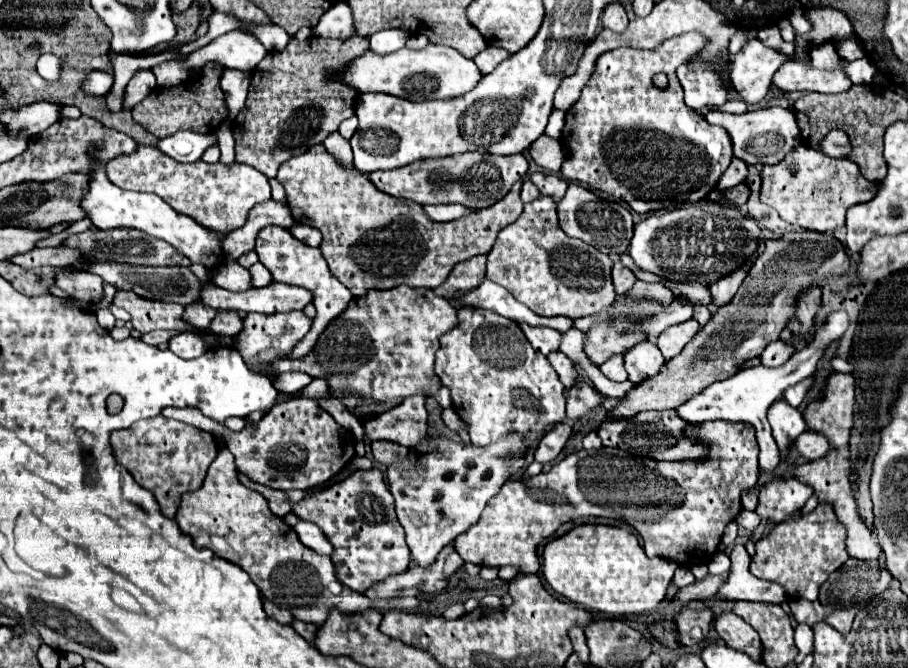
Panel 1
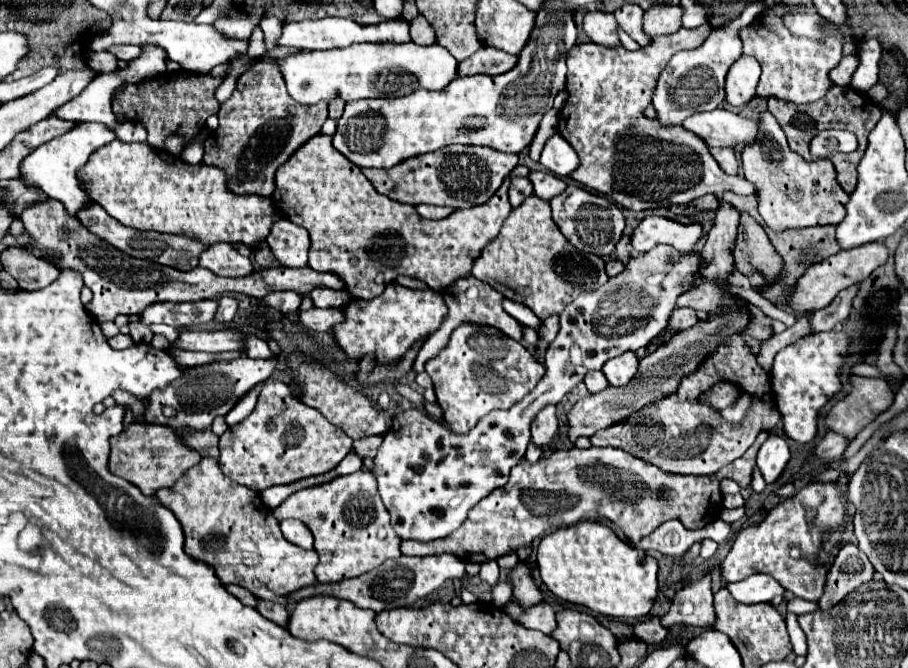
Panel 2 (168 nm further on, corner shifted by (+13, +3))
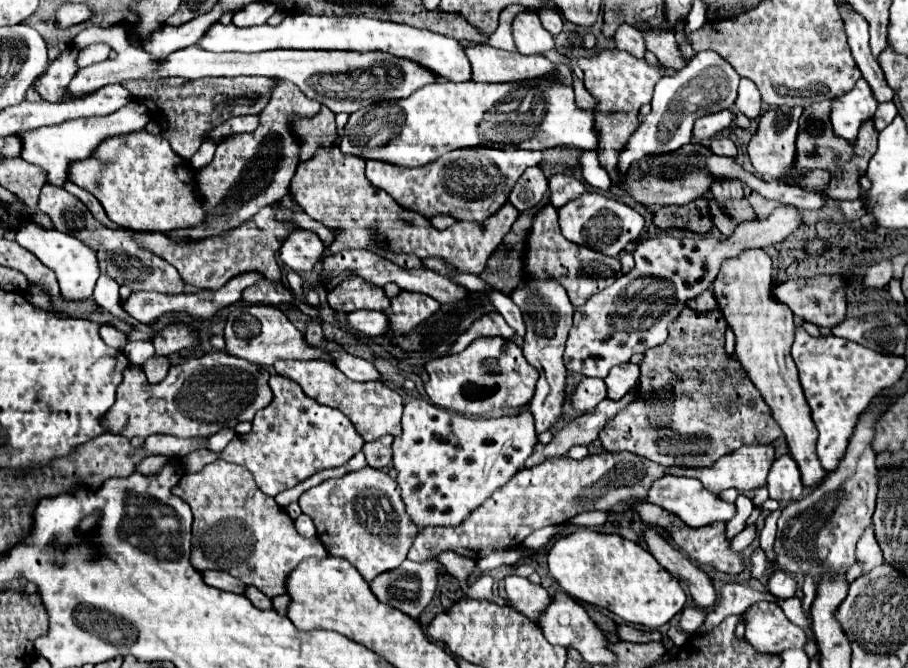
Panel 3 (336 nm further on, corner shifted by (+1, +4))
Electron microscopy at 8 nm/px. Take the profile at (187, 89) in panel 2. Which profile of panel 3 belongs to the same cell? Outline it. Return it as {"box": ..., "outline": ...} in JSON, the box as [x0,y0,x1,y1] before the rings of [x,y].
{"box":[123,76,273,160],"outline":[[[255,76],[201,78],[201,80],[161,78],[161,80],[131,80],[125,82],[123,86],[131,92],[133,100],[139,100],[149,108],[151,120],[155,120],[161,126],[161,136],[171,144],[175,154],[189,160],[215,126],[223,124],[233,116],[259,114],[259,110],[263,110],[269,102],[269,90],[273,86],[273,80]]]}

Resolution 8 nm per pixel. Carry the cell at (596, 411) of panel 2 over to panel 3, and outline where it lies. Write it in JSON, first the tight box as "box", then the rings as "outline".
{"box":[525,386,639,468],"outline":[[[635,386],[621,400],[605,398],[603,402],[597,404],[597,408],[593,412],[577,416],[571,424],[567,424],[563,430],[559,430],[547,446],[537,444],[531,458],[527,458],[525,468],[537,466],[547,458],[565,456],[571,446],[589,446],[591,442],[595,442],[599,438],[599,432],[605,428],[605,424],[611,418],[615,418],[615,414],[619,410],[625,410],[637,396],[639,396],[639,392],[637,392],[637,386]]]}

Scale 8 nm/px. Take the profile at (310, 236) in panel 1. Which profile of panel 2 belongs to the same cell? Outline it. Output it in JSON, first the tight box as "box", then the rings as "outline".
{"box":[267,219,309,267],"outline":[[[281,219],[273,225],[267,245],[271,245],[273,257],[283,267],[303,267],[307,265],[307,251],[309,251],[309,239],[307,231],[289,219]]]}

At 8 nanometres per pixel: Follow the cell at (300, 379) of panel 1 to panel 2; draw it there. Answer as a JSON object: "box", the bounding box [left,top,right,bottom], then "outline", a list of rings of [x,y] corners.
{"box":[225,383,263,427],"outline":[[[259,383],[257,387],[253,387],[253,389],[227,413],[225,423],[227,423],[229,427],[241,423],[241,421],[253,411],[253,407],[255,407],[255,403],[257,403],[257,397],[259,397],[259,391],[261,391],[261,389],[263,389],[263,383]]]}

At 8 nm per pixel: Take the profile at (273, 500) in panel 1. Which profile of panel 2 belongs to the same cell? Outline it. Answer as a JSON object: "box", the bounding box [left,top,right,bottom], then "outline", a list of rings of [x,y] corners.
{"box":[177,429,219,459],"outline":[[[205,429],[205,431],[193,431],[193,433],[177,433],[179,439],[195,449],[201,457],[213,457],[217,459],[219,457],[219,437],[211,431],[211,429]]]}

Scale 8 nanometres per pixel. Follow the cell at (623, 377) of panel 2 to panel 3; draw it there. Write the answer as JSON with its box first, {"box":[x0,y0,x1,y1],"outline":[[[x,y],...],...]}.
{"box":[605,362,641,400],"outline":[[[631,362],[613,366],[611,372],[609,372],[609,376],[605,378],[607,396],[611,400],[619,400],[621,396],[625,396],[639,382],[639,374],[641,374],[639,366],[631,364]]]}

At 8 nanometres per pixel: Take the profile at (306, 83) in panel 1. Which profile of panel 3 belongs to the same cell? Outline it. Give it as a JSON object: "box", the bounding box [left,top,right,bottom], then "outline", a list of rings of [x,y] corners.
{"box":[169,80,321,238],"outline":[[[275,80],[271,100],[259,114],[259,126],[249,134],[231,134],[215,152],[209,166],[197,172],[199,194],[207,206],[207,222],[191,228],[169,232],[175,238],[207,238],[225,234],[231,228],[241,226],[253,218],[261,208],[271,206],[289,194],[289,182],[299,166],[301,140],[293,134],[291,118],[313,118],[319,114],[321,102],[309,100],[295,84],[287,80]]]}

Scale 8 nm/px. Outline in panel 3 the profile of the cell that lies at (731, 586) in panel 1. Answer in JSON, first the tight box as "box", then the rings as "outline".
{"box":[767,572,795,600],"outline":[[[775,572],[771,578],[769,578],[769,584],[767,584],[769,592],[779,598],[779,600],[785,600],[785,598],[793,598],[795,596],[795,578],[791,578],[791,574],[783,574],[783,572]]]}

